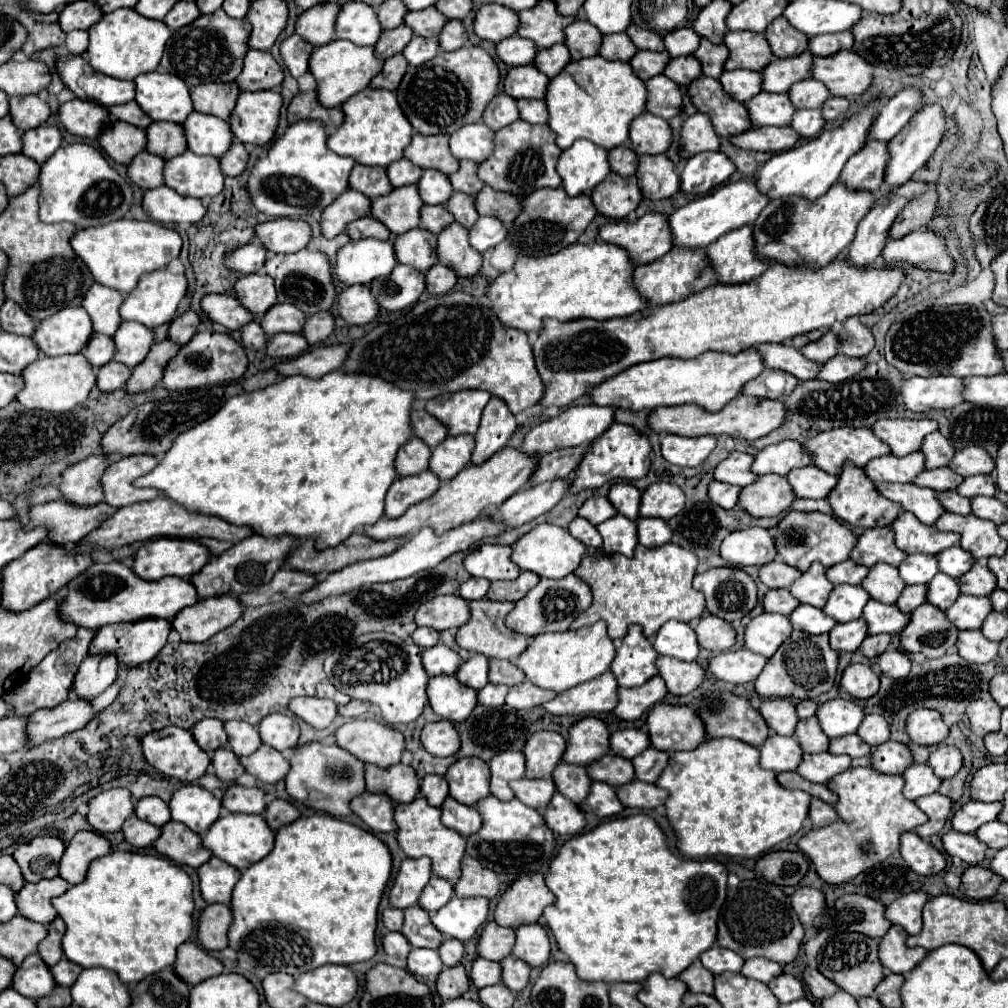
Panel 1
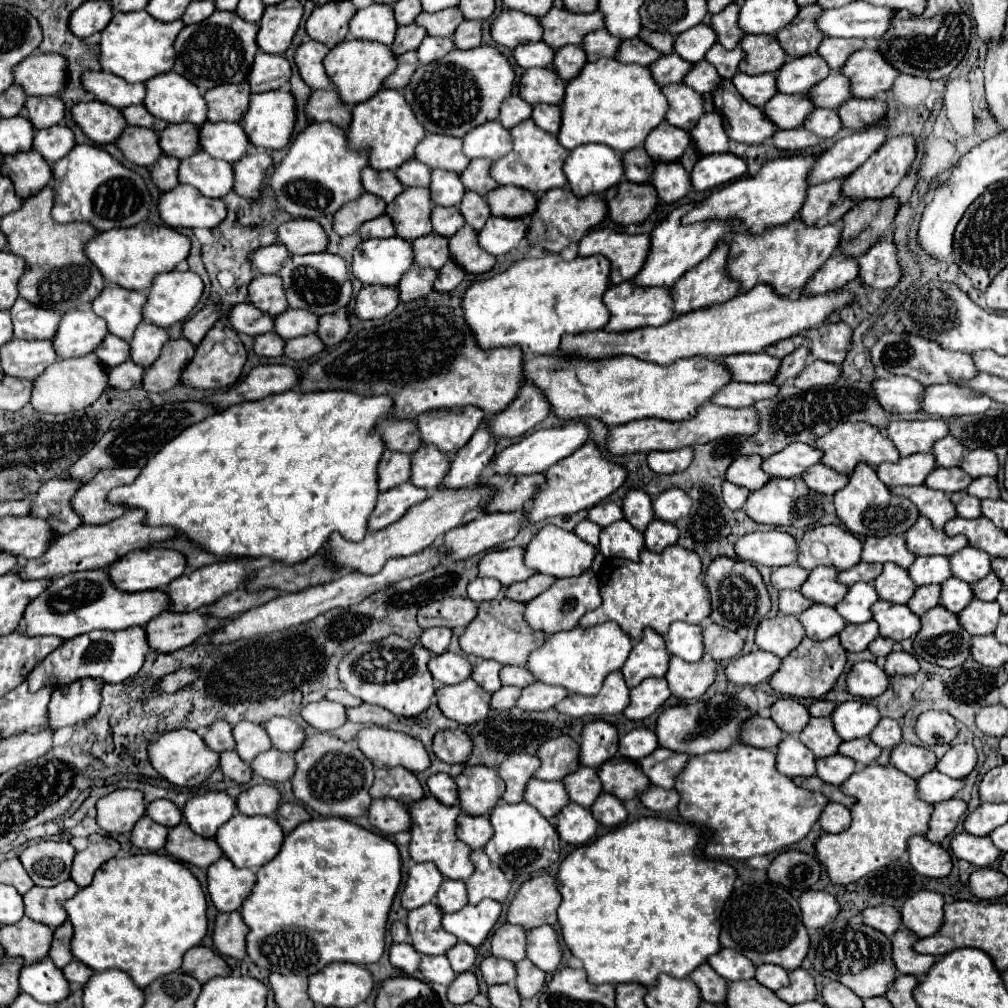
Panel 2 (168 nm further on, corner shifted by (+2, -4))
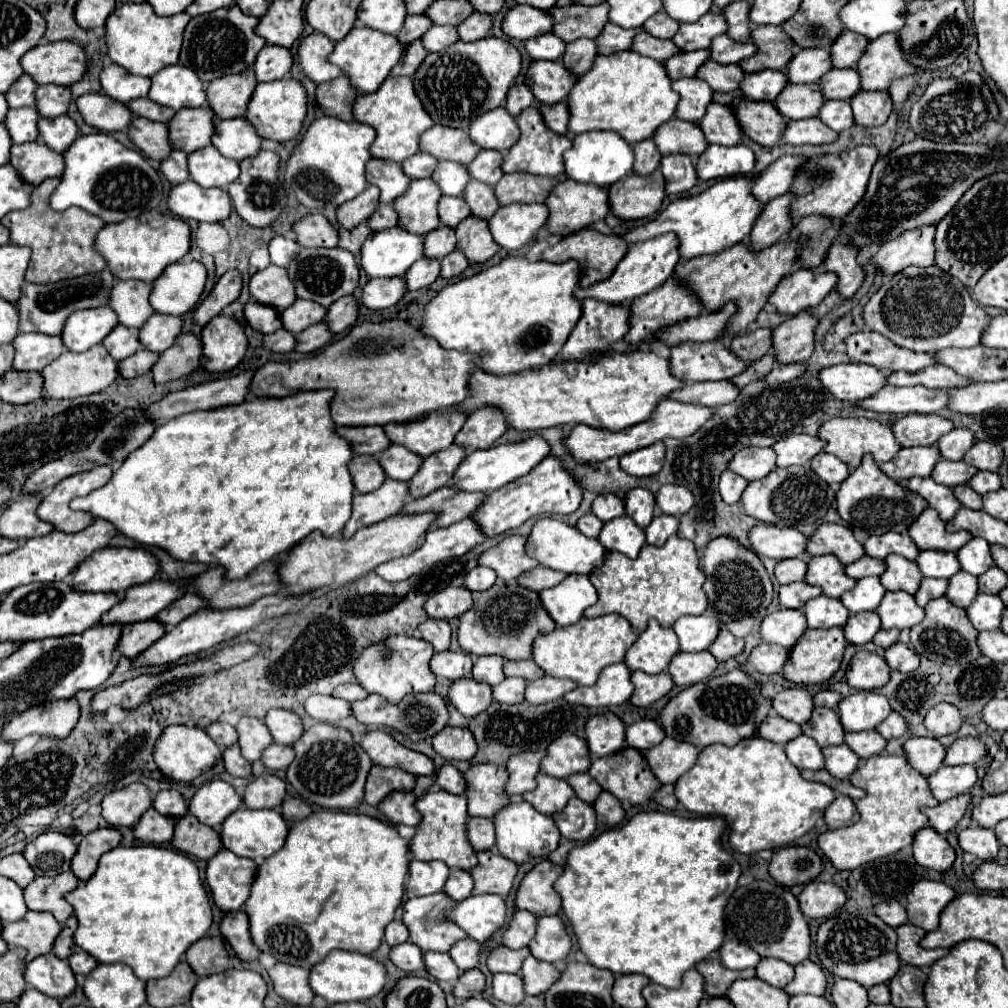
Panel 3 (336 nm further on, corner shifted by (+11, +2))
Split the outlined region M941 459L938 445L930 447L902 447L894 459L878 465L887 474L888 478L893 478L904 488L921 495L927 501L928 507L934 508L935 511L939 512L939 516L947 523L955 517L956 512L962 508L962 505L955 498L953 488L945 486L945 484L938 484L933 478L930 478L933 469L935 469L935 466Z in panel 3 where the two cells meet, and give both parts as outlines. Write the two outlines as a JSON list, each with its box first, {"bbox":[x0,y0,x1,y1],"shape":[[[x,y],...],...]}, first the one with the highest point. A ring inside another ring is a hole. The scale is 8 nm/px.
[{"bbox":[878,445,942,481],"shape":[[[938,445],[930,447],[902,447],[892,460],[878,464],[888,478],[900,481],[914,477],[931,477],[942,457]]]},{"bbox":[898,477,962,523],"shape":[[[914,477],[909,479],[900,479],[898,484],[921,495],[928,503],[928,507],[934,508],[939,512],[945,523],[955,517],[956,512],[962,508],[959,500],[955,498],[953,488],[938,484],[930,477]]]}]

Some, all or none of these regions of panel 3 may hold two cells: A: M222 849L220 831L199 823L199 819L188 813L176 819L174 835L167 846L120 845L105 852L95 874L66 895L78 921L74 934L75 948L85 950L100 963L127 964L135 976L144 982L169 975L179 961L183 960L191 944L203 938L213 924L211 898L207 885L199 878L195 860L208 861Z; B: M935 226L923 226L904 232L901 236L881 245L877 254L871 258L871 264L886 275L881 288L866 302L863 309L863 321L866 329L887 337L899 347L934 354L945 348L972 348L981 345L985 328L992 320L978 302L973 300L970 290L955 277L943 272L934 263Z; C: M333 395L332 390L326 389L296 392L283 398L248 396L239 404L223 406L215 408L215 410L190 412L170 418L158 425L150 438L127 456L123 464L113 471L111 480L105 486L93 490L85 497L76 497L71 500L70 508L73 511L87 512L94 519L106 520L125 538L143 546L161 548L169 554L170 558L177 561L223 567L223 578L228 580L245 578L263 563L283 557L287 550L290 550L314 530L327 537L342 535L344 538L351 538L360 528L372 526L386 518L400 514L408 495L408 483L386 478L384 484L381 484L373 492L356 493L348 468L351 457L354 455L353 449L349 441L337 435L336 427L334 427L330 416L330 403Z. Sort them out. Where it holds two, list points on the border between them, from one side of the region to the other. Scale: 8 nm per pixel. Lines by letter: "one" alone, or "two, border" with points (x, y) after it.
A: two, border (168, 845), (182, 852), (195, 859)
B: two, border (934, 263), (926, 267), (909, 265), (897, 273), (886, 277)
C: two, border (356, 493), (351, 501), (351, 513), (340, 532), (341, 534)

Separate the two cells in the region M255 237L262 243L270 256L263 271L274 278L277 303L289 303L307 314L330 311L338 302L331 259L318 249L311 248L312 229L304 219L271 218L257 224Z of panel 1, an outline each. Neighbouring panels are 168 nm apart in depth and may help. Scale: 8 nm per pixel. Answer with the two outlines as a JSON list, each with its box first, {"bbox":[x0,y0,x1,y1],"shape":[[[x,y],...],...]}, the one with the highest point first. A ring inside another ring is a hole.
[{"bbox":[255,218,312,254],"shape":[[[271,218],[257,224],[255,237],[270,254],[295,254],[312,244],[312,229],[304,219]]]},{"bbox":[263,247,338,316],"shape":[[[307,247],[295,254],[270,254],[263,271],[274,278],[277,303],[294,305],[307,316],[330,311],[330,308],[338,302],[338,292],[334,286],[336,277],[334,277],[331,259],[318,249]]]}]

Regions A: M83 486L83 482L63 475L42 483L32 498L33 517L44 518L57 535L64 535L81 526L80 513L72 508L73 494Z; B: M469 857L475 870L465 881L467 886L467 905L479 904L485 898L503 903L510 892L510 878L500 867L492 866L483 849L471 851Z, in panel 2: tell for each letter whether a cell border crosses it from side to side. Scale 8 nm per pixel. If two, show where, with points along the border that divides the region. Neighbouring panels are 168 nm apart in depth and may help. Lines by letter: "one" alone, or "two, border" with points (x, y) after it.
A: one
B: one

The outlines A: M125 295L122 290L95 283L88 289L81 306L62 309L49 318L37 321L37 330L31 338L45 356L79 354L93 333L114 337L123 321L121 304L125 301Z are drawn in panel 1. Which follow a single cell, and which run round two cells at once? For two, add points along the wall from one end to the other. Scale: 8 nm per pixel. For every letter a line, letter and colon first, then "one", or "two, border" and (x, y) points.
A: two, border (82, 305), (91, 320), (94, 332)

